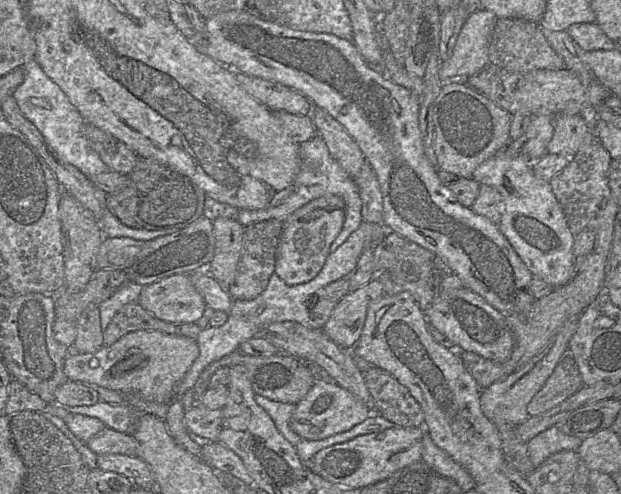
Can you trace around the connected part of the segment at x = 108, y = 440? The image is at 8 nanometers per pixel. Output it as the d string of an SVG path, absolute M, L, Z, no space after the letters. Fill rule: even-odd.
M105 427L87 441L87 446L95 454L124 454L137 456L138 444L131 434Z

